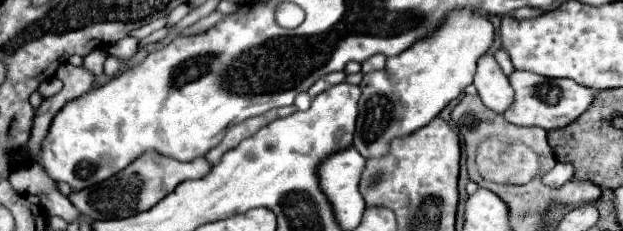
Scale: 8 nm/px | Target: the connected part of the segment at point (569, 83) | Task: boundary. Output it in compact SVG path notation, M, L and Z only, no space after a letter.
M514 70L514 74L510 76L510 84L516 92L516 100L504 114L506 122L516 124L516 126L538 126L538 128L544 128L546 132L560 130L568 126L570 122L578 120L578 116L582 116L584 110L590 108L590 104L594 102L598 94L598 90L576 84L574 80L544 78L544 76L522 72L522 70Z

